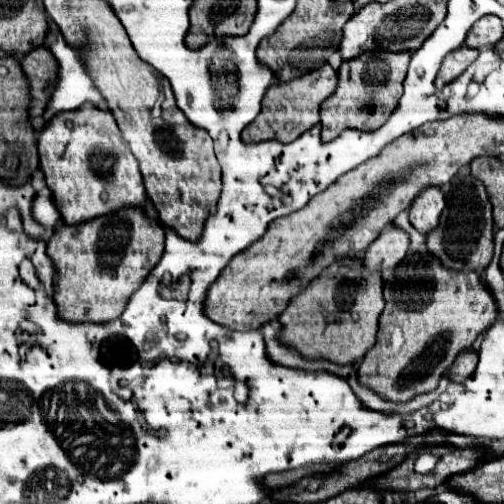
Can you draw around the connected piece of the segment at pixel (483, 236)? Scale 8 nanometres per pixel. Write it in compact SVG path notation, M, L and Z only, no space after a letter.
M467 174L453 182L445 202L439 226L427 236L427 250L449 270L483 274L493 256L493 216L485 186Z

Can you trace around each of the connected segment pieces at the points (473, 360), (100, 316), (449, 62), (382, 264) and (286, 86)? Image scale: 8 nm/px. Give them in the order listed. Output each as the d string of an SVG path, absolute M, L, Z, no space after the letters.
M465 350L457 356L455 364L449 370L449 380L453 382L465 382L465 378L469 378L473 374L477 366L477 354L473 350Z
M123 208L117 210L115 214L107 214L103 218L95 218L79 226L59 226L47 244L47 256L51 258L55 268L53 300L57 304L57 316L73 324L75 322L101 324L117 320L123 314L131 294L143 284L143 280L159 262L163 254L163 244L165 244L163 226L159 226L159 222L151 222L147 214L139 208Z
M461 46L461 48L453 50L451 54L447 54L445 60L443 60L443 64L441 64L441 68L439 68L435 86L443 88L445 84L453 82L475 58L477 58L477 50L471 50L467 46Z
M393 224L385 226L377 240L365 250L363 266L371 272L385 272L387 268L395 268L407 254L409 236L403 230L397 230Z
M323 64L319 70L309 72L291 82L273 84L263 98L263 110L243 130L243 136L241 136L243 142L279 140L279 142L287 144L287 142L297 140L303 132L307 132L315 124L319 124L319 106L335 92L335 86L337 86L337 72L329 64Z

